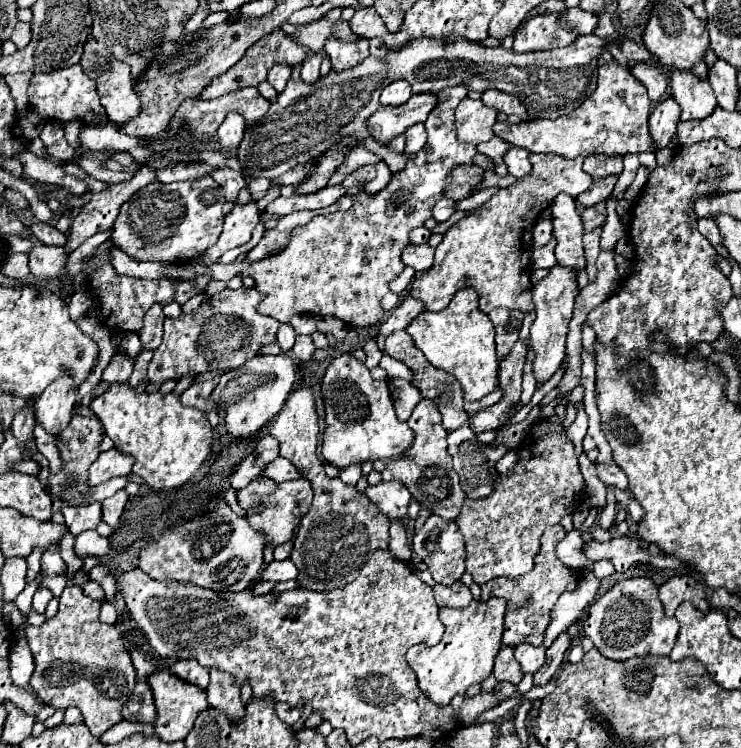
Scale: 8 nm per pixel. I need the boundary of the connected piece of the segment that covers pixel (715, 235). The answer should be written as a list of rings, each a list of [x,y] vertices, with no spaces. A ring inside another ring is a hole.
[[[698,219],[698,229],[700,229],[700,233],[710,241],[712,247],[724,245],[722,233],[720,233],[720,229],[716,227],[716,223],[714,223],[712,219]]]

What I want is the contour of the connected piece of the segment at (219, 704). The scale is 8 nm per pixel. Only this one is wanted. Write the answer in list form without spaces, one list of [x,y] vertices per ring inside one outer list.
[[[210,669],[210,685],[206,693],[208,705],[222,711],[230,721],[240,721],[246,715],[244,703],[240,701],[240,687],[232,685],[232,677],[228,677],[228,673]]]

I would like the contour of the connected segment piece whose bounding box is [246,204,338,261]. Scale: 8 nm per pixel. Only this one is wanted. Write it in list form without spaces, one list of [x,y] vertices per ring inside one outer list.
[[[333,204],[326,208],[302,210],[298,211],[298,213],[290,213],[290,215],[282,217],[274,229],[266,229],[266,231],[264,231],[260,243],[258,243],[252,251],[248,251],[246,261],[260,261],[260,259],[264,259],[264,257],[268,257],[268,255],[280,253],[280,251],[290,243],[292,231],[294,231],[296,227],[306,225],[314,215],[328,215],[336,211],[338,211],[338,207]]]

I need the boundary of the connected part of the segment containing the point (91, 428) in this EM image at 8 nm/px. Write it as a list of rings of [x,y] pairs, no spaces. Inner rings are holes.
[[[74,415],[68,429],[64,429],[64,435],[58,437],[58,449],[60,449],[60,457],[62,457],[62,471],[58,475],[50,475],[48,477],[48,489],[52,495],[60,497],[60,499],[72,499],[76,503],[78,495],[82,491],[88,489],[88,465],[98,457],[98,443],[102,441],[102,433],[100,433],[102,425],[98,419],[90,419],[90,417],[82,417],[82,415]]]

